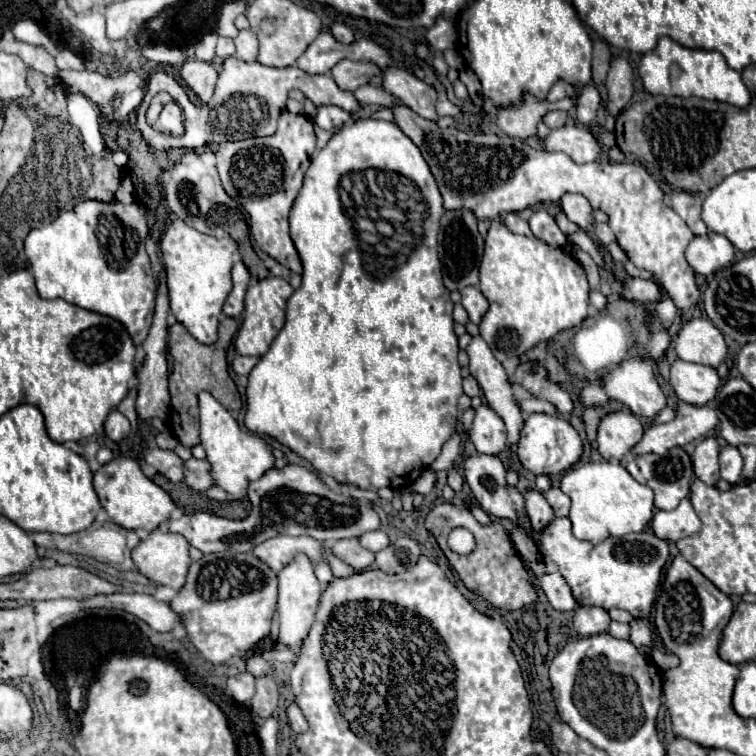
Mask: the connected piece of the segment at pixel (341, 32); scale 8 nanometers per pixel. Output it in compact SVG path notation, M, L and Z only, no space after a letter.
M334 23L330 31L332 31L332 35L334 35L340 43L352 43L352 41L354 41L352 29L350 29L348 25L344 25L344 23Z

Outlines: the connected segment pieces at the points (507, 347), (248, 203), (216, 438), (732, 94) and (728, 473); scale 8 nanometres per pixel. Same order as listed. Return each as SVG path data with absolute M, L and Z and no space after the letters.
M494 219L480 263L480 291L490 303L480 335L502 365L512 365L540 341L580 325L588 315L588 279L582 265L560 247L548 247L526 235L512 233Z
M284 111L278 119L278 131L274 135L222 145L216 151L216 167L222 185L228 195L232 195L232 185L238 189L238 201L252 219L250 233L256 245L280 265L292 269L294 273L302 273L298 251L288 235L288 213L302 187L304 171L310 165L310 153L316 149L314 123L306 115Z
M208 391L200 393L200 445L206 449L206 459L212 465L216 485L232 499L240 499L252 479L262 477L274 467L272 447L262 437L242 431L238 421Z
M660 37L656 49L642 57L638 73L642 77L646 91L652 95L702 97L702 99L724 101L736 107L746 107L752 99L748 87L742 83L740 73L728 67L722 53L706 49L690 49L672 41L670 37Z
M730 445L722 447L722 451L720 451L720 477L724 481L728 481L730 485L734 485L734 483L746 479L742 475L742 469L744 469L744 461L742 461L740 451Z

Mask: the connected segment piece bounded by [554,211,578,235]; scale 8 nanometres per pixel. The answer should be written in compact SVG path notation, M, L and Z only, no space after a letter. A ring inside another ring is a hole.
M558 211L556 215L554 215L554 219L556 219L556 223L558 223L558 227L566 233L566 235L570 235L570 233L574 233L574 231L578 231L578 227L576 227L576 223L572 223L562 211Z

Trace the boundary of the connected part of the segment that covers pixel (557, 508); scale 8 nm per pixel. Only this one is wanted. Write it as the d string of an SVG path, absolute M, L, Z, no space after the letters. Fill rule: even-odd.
M552 487L548 493L546 493L546 499L550 503L550 507L554 509L556 517L566 517L568 511L570 511L570 497L564 495L560 489Z

